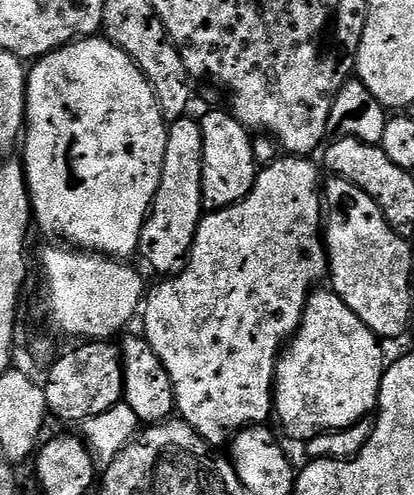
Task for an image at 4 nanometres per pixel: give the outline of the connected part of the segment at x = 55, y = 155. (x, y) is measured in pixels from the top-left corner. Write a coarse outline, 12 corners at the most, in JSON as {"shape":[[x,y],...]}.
{"shape":[[103,37],[27,72],[35,226],[131,260],[168,127]]}

